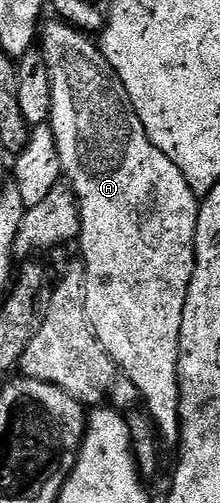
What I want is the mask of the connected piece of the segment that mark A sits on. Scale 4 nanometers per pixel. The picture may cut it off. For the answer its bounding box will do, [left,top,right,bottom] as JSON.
[42,22,201,445]

